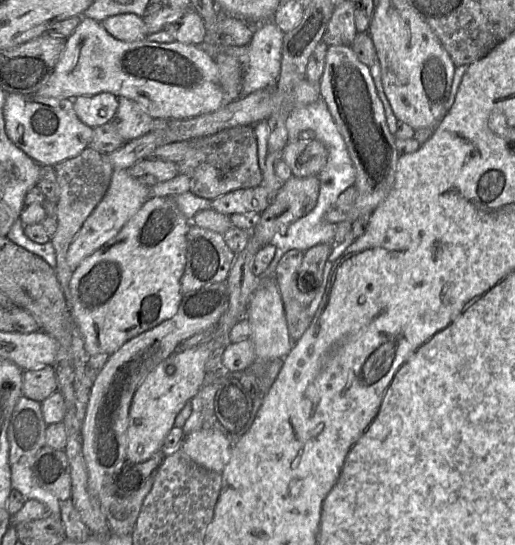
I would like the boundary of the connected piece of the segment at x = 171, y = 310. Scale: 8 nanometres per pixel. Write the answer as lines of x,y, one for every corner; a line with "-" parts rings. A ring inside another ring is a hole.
174,196
148,197
112,239
83,259
69,282
69,310
89,356
116,352
128,340
173,317
182,299
180,280
186,264
186,235
192,223
178,209

